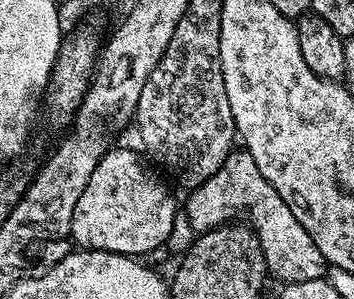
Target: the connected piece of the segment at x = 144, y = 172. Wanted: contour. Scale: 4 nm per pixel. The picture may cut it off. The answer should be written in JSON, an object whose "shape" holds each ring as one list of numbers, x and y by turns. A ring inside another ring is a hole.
{"shape":[[117,148,106,151,95,170,91,170,91,178,87,186,83,186,83,194,79,194,79,202,75,202,75,214,71,218,69,236,76,247,91,252,114,252,120,256,134,258,144,257,144,252,153,252,173,232,173,223,179,218,179,204,173,201,169,188,132,152,129,148]]}

